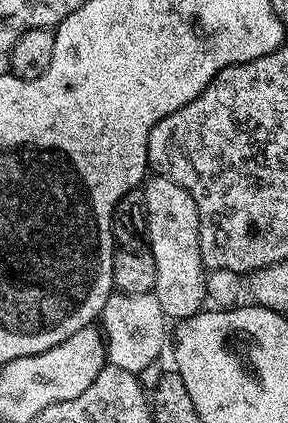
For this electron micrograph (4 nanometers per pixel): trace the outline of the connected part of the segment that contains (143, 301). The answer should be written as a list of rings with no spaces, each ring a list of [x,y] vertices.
[[[110,294],[102,312],[107,362],[118,369],[133,373],[146,370],[164,351],[164,323],[166,324],[166,316],[162,313],[155,294]]]

